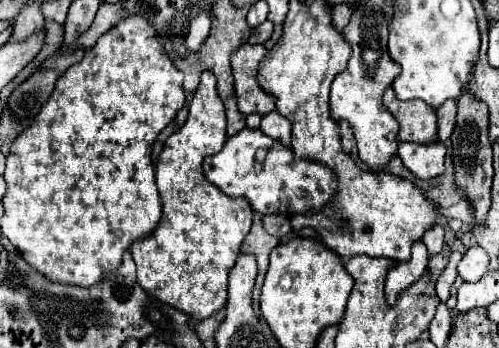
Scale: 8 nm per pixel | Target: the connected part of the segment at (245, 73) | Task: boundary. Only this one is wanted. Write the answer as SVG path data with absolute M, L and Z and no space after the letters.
M243 44L237 48L231 56L231 66L233 66L234 90L237 92L237 102L239 110L243 114L269 114L275 110L275 98L273 94L265 92L257 84L257 66L263 60L267 50L257 44Z

